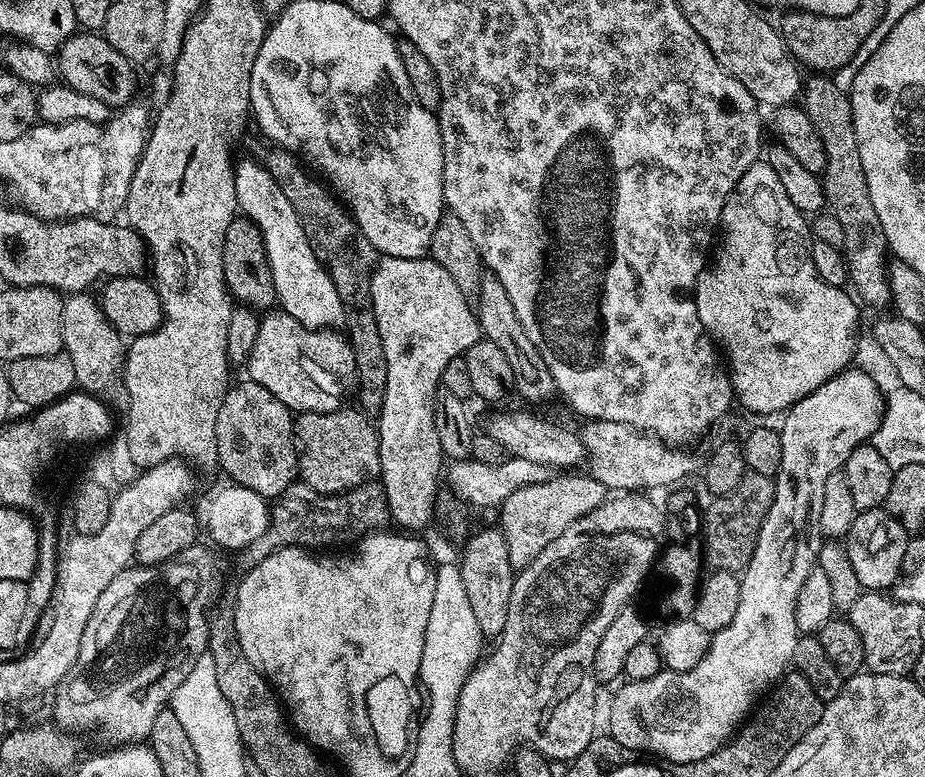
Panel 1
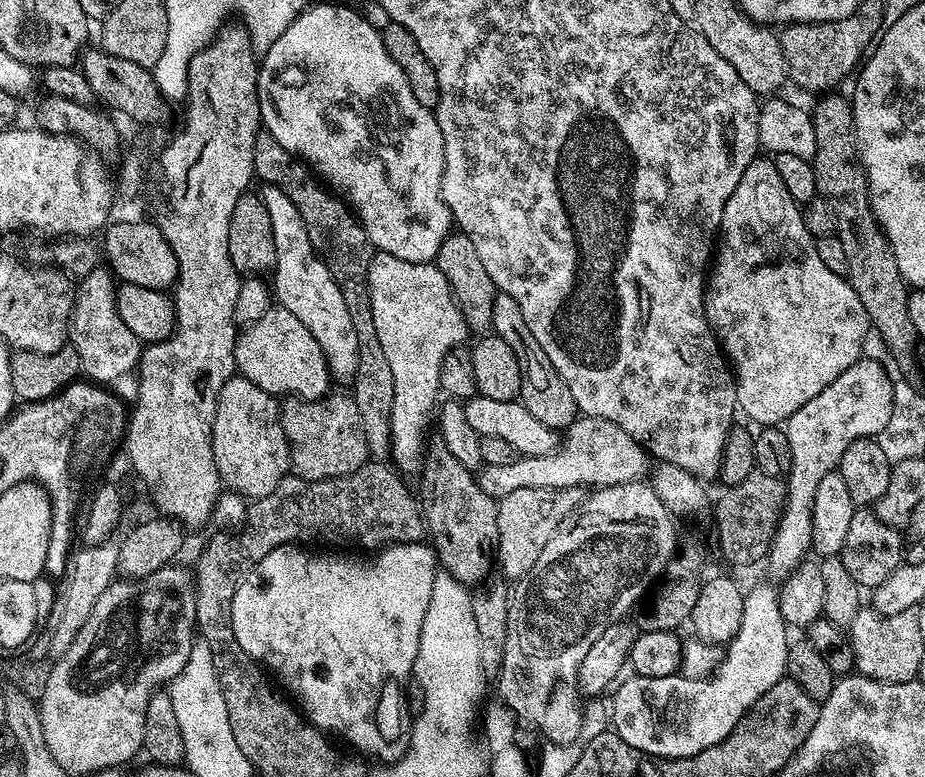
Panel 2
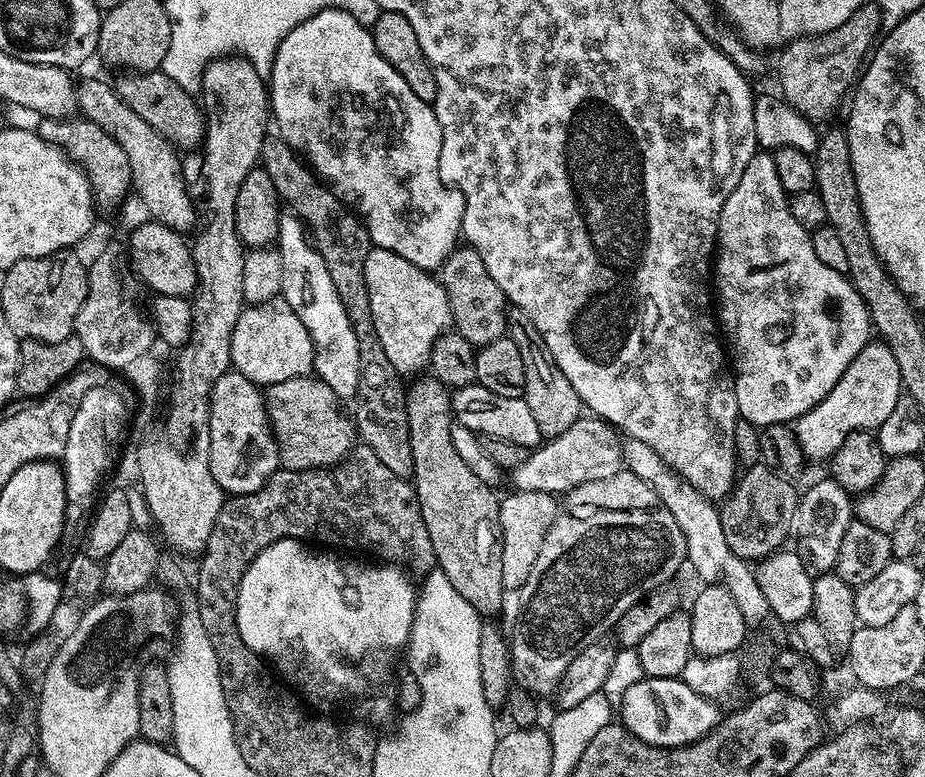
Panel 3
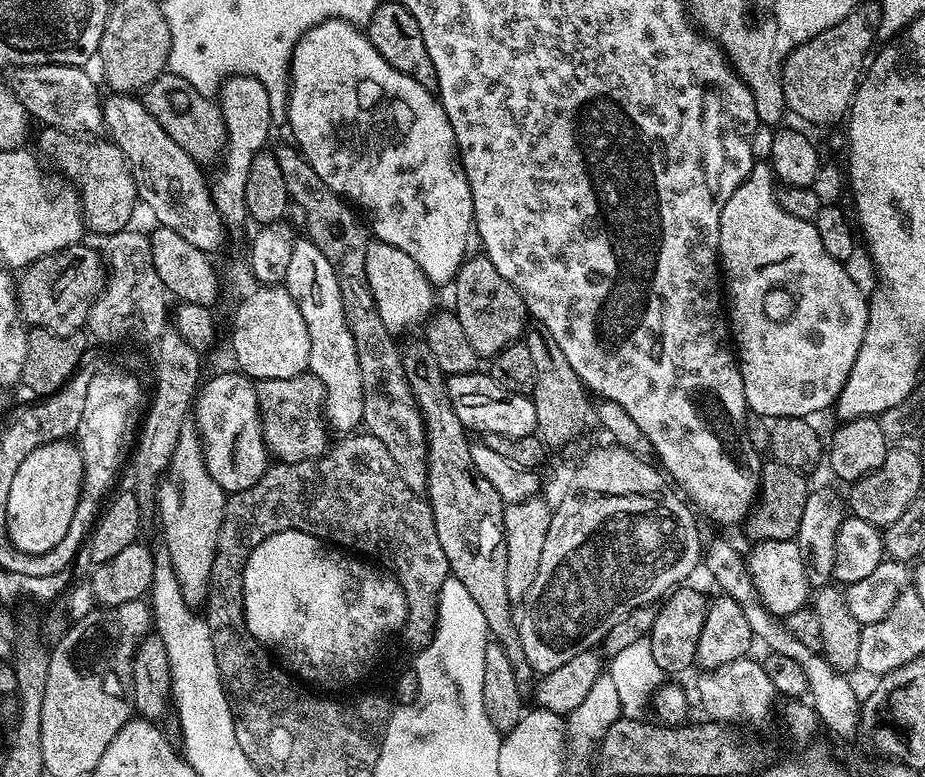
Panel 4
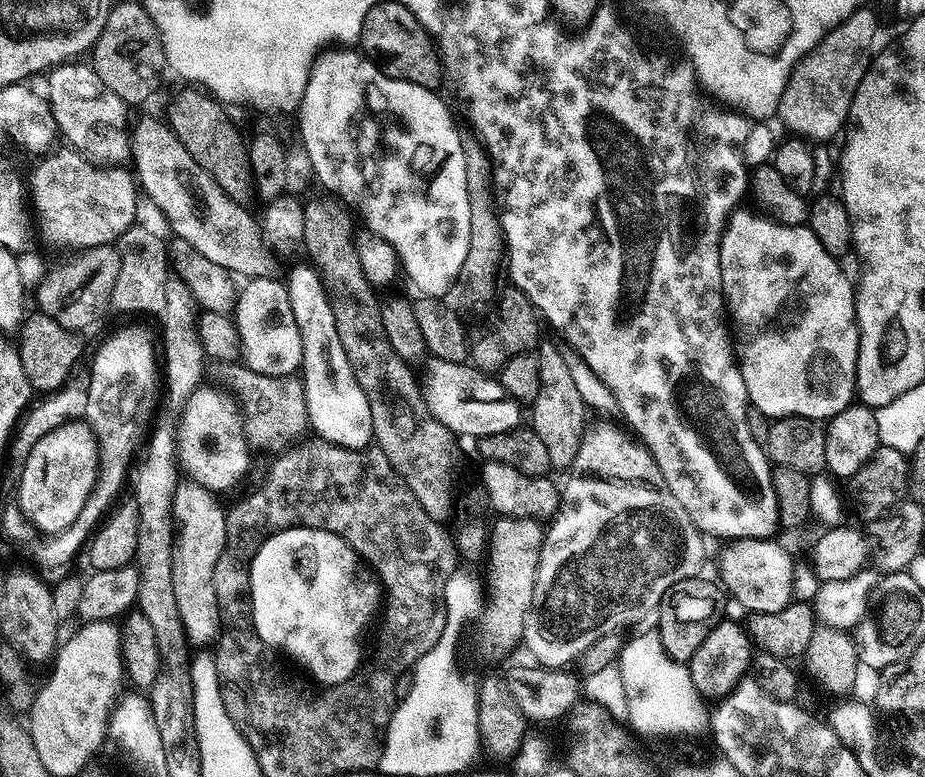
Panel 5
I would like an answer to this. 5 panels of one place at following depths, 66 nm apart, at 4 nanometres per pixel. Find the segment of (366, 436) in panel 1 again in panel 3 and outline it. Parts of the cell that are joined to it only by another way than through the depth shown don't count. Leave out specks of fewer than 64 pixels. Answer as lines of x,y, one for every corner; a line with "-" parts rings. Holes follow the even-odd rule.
299,376
277,384
269,384
263,389
263,394
268,422
272,425
272,437
276,439
283,467
292,468
295,472
302,472
305,468
327,468
339,464
352,451
352,439
357,439
358,433
353,421
349,417
347,420
340,413
341,401
334,394
334,390
326,386
326,382
312,376

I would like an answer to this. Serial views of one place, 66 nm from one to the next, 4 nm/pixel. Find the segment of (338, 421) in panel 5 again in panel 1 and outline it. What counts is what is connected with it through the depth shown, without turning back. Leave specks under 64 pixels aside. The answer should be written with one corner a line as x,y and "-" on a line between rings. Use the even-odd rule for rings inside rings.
251,158
235,165
234,194
236,207
241,217
252,221
264,239
264,249
268,264
272,268
274,290
279,307
290,318
302,322
302,326
313,330
340,330
345,327
342,298
338,298
338,290
330,278
330,274
318,262
310,242
306,238
306,230
302,230
302,222
298,222
298,214
294,214
294,206
290,206
290,198
282,194
278,182
270,178
268,171

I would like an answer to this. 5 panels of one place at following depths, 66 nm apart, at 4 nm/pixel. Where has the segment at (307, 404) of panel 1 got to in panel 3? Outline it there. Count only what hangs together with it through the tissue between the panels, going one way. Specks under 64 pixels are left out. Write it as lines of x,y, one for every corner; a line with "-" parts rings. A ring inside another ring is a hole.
283,298
248,304
241,311
234,322
230,354
232,368
253,380
257,386
277,384
299,376
312,376
314,372
310,334
306,326
302,326
302,318
290,310

